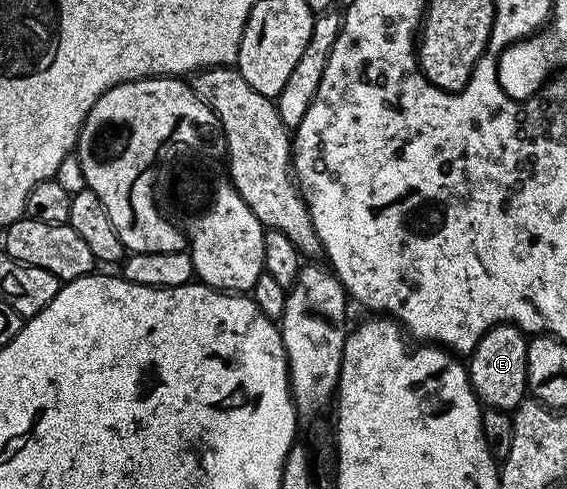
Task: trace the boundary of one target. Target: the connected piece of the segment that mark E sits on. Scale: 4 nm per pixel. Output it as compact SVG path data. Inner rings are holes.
M495 324L477 342L469 354L466 369L471 377L471 389L480 405L511 412L528 395L527 342L525 333L513 324Z

